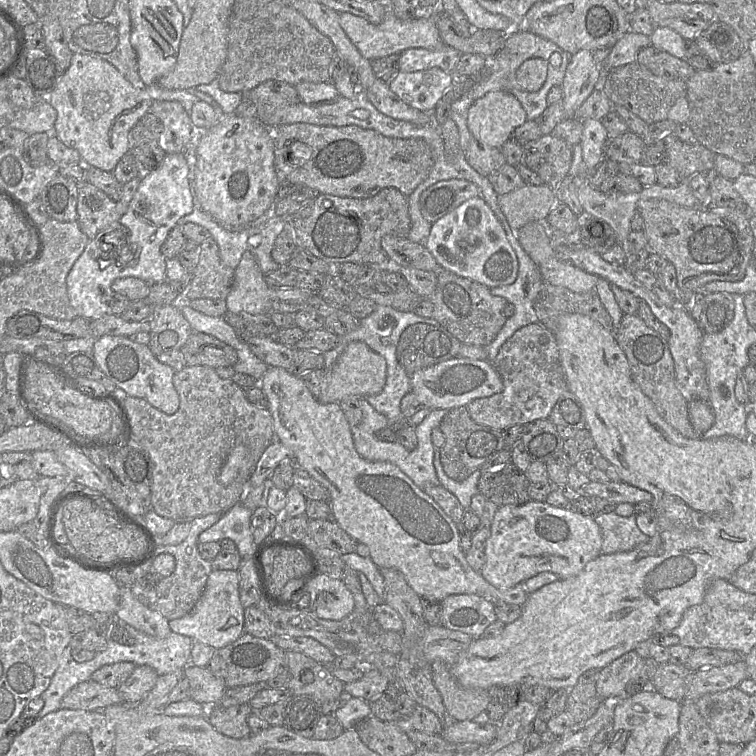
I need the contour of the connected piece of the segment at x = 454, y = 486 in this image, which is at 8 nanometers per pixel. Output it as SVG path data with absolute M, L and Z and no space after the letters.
M434 446L434 460L433 464L436 470L437 477L443 487L453 493L465 509L470 508L471 499L474 495L479 493L478 481L481 472L486 471L491 464L484 464L479 469L474 471L466 480L457 482L451 479L444 471L441 458L440 449Z

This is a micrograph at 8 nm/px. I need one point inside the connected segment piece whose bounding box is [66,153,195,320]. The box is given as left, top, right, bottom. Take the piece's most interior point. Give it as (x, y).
(164, 196)

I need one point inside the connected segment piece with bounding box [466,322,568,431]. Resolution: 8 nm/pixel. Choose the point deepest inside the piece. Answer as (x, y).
(528, 363)

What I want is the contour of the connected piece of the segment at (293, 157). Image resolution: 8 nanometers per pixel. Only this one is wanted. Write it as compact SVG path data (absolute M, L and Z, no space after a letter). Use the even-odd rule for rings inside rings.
M298 122L268 129L273 132L275 143L274 167L279 184L290 182L294 185L304 185L317 190L320 194L349 198L369 198L384 188L396 188L405 196L410 196L429 176L434 165L428 144L419 138L386 137L375 130L361 128L356 125L318 126ZM296 141L307 144L311 149L311 155L306 162L298 162L297 153L291 149L291 145Z

